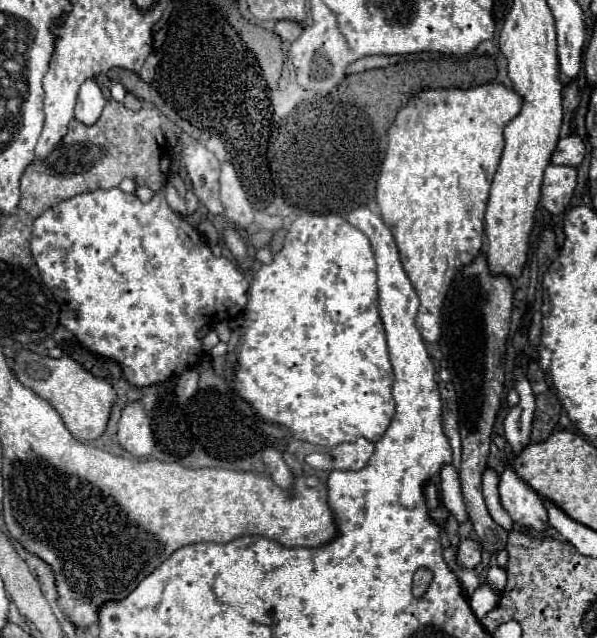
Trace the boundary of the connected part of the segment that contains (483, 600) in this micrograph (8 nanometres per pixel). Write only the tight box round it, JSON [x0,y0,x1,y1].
[470,585,498,620]

